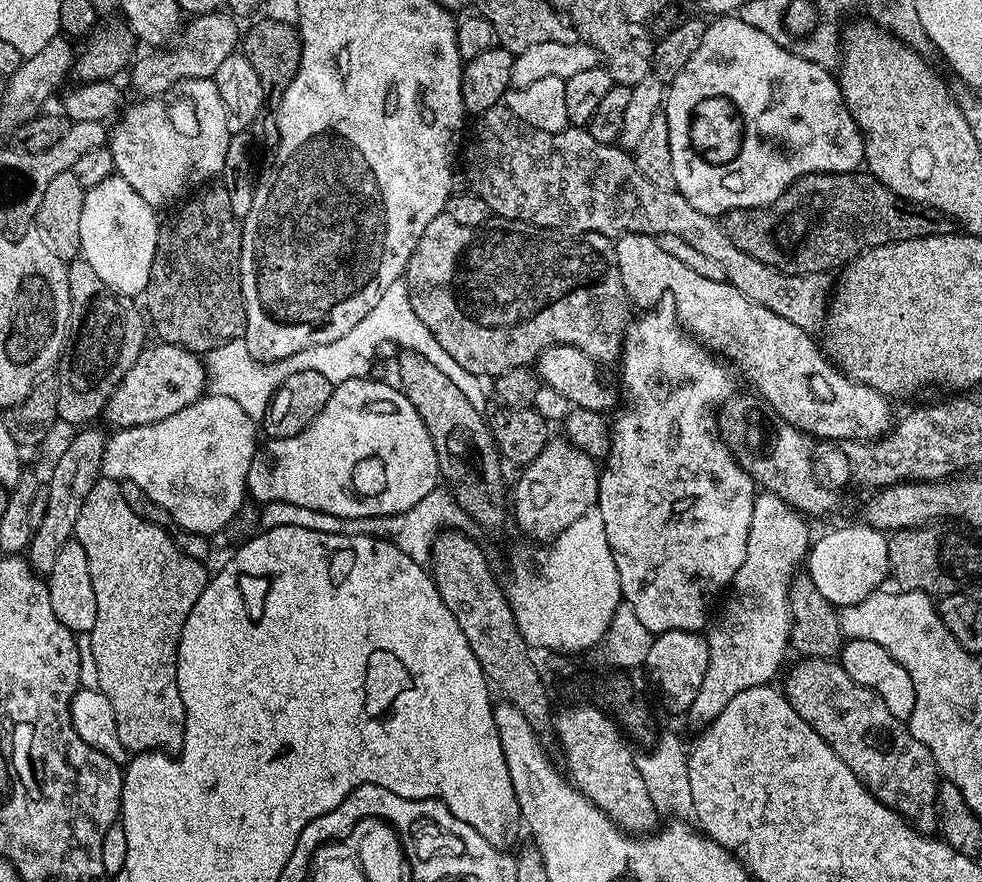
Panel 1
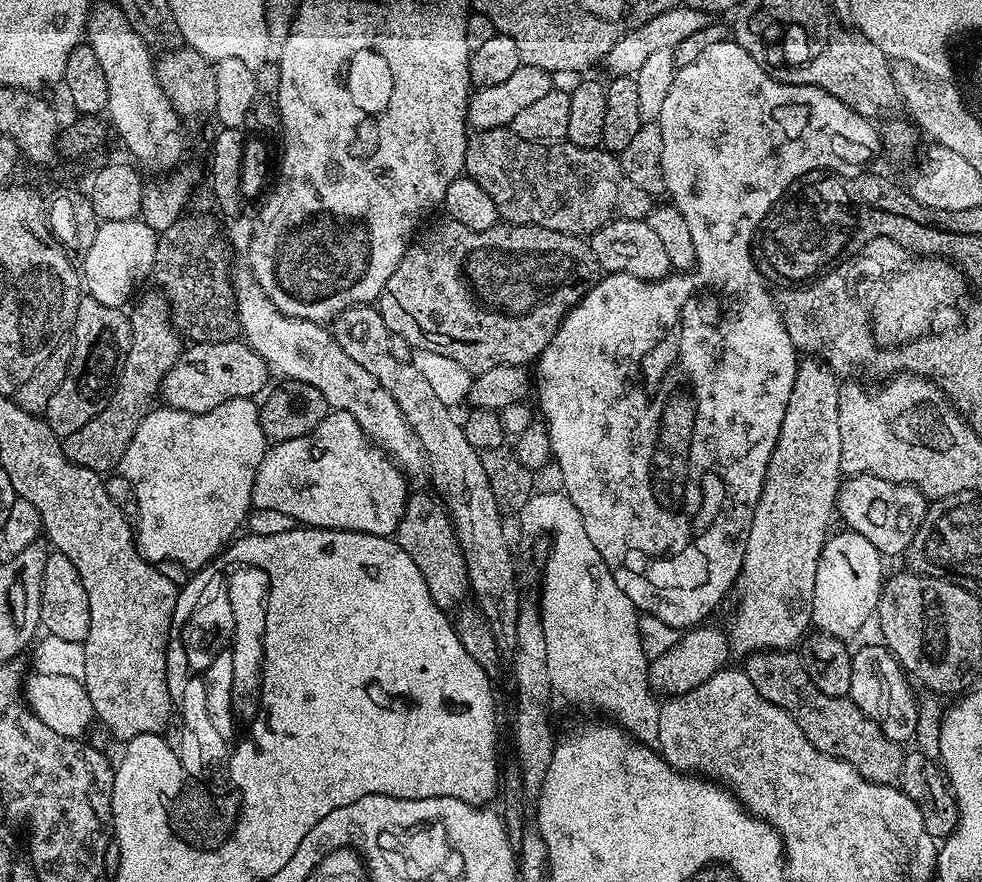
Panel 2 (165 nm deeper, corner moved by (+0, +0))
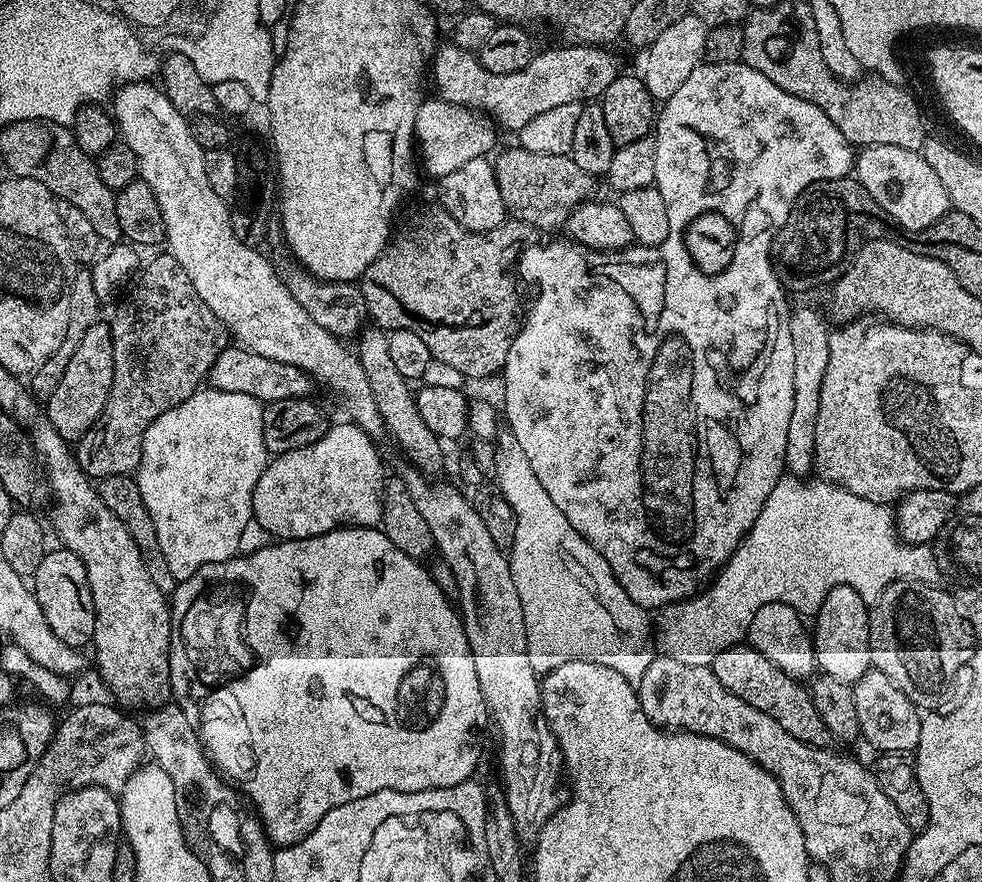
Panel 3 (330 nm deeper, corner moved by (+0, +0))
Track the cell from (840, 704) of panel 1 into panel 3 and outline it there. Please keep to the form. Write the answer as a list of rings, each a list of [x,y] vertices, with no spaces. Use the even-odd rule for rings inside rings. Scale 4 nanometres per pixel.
[[[741,642],[733,648],[722,650],[722,654],[714,658],[710,667],[718,682],[726,686],[726,690],[738,694],[742,702],[770,714],[770,718],[774,718],[774,722],[778,722],[778,726],[782,726],[786,734],[794,734],[794,738],[798,738],[803,744],[812,745],[813,748],[829,747],[828,730],[812,704],[811,691],[801,681],[778,670],[778,666],[774,666],[774,662],[766,658],[766,654]]]

